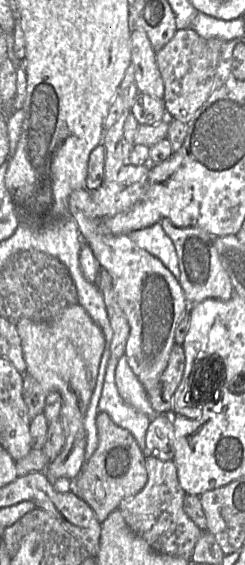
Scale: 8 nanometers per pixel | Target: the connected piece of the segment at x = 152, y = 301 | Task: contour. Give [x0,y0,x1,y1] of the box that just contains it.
[69,189,189,391]

